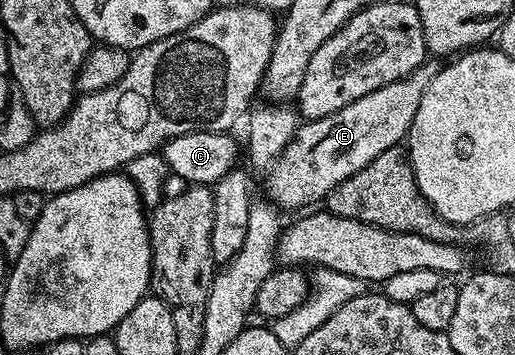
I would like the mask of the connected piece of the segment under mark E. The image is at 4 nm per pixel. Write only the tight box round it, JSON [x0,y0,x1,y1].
[264,58,441,209]

